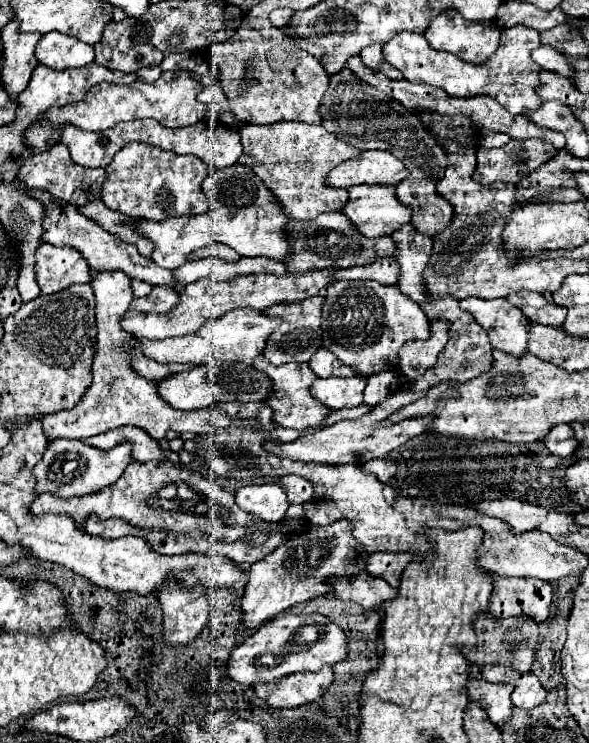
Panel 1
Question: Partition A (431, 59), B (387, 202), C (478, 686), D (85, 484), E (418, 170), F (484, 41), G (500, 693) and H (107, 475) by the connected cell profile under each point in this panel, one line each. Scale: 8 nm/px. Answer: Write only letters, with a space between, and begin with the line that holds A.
A
B
C G
D H
E
F

